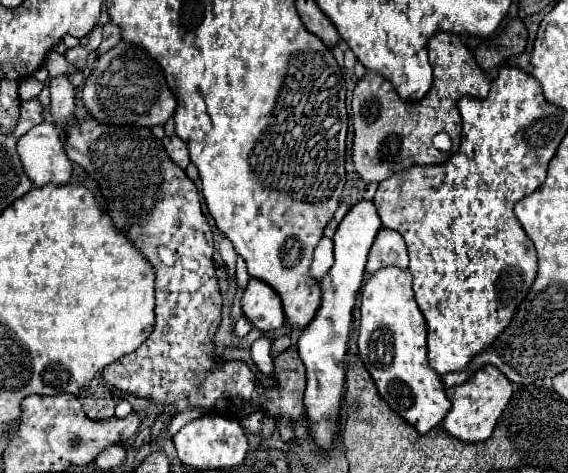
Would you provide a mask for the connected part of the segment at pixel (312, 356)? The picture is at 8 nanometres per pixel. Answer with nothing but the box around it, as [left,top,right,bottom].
[298,200,382,450]

